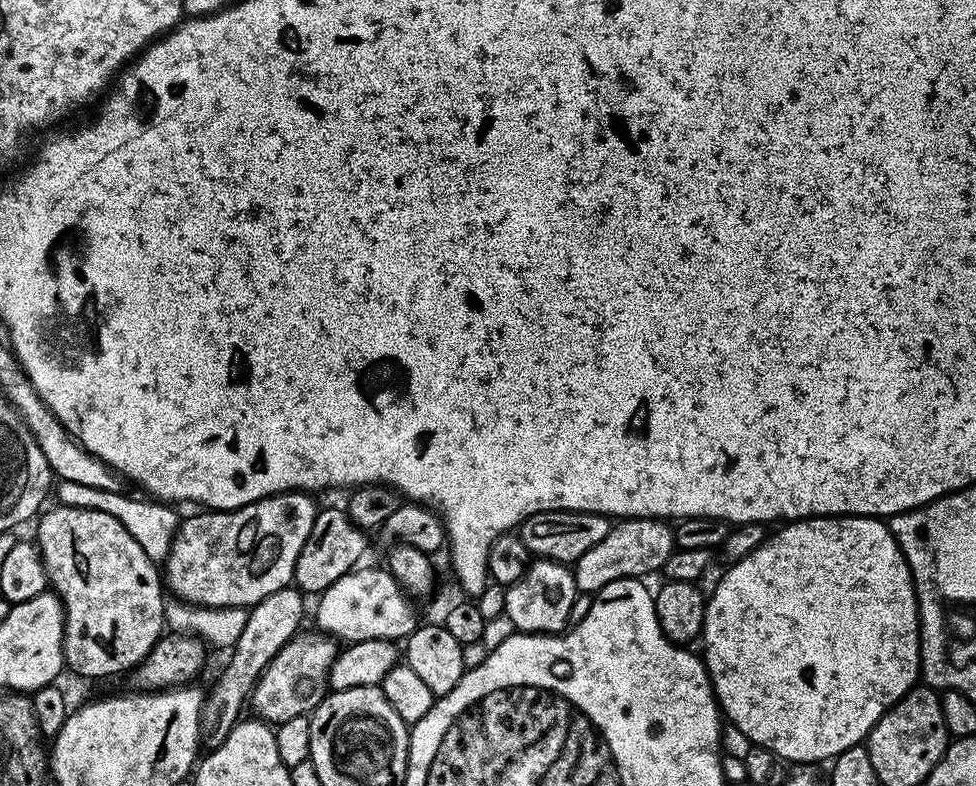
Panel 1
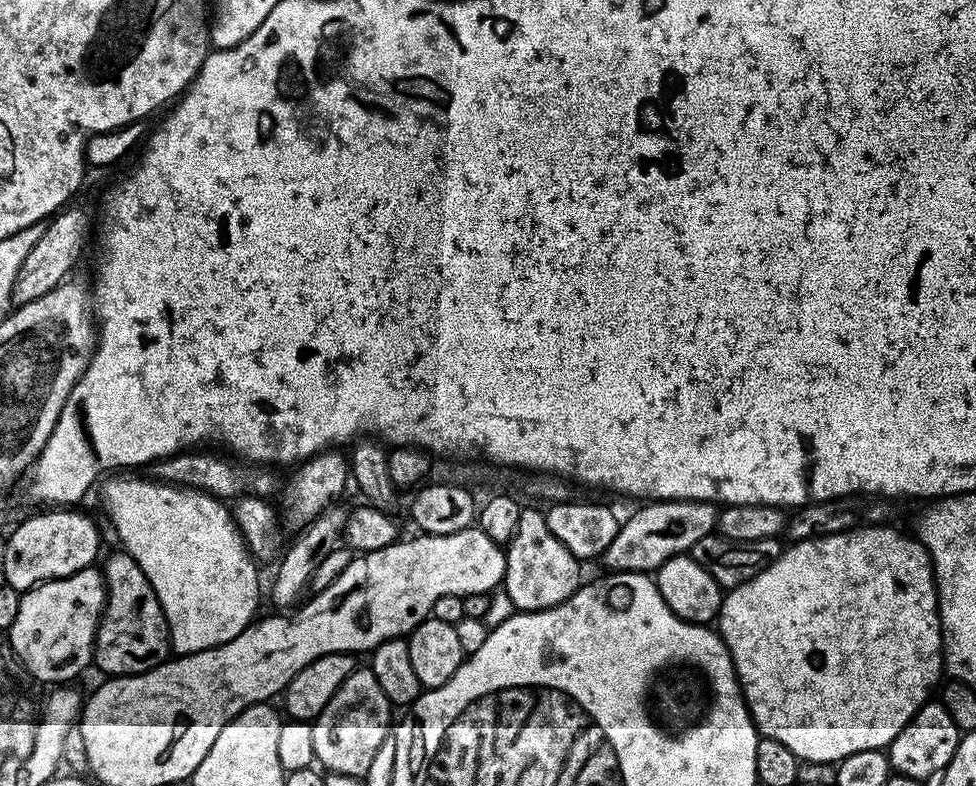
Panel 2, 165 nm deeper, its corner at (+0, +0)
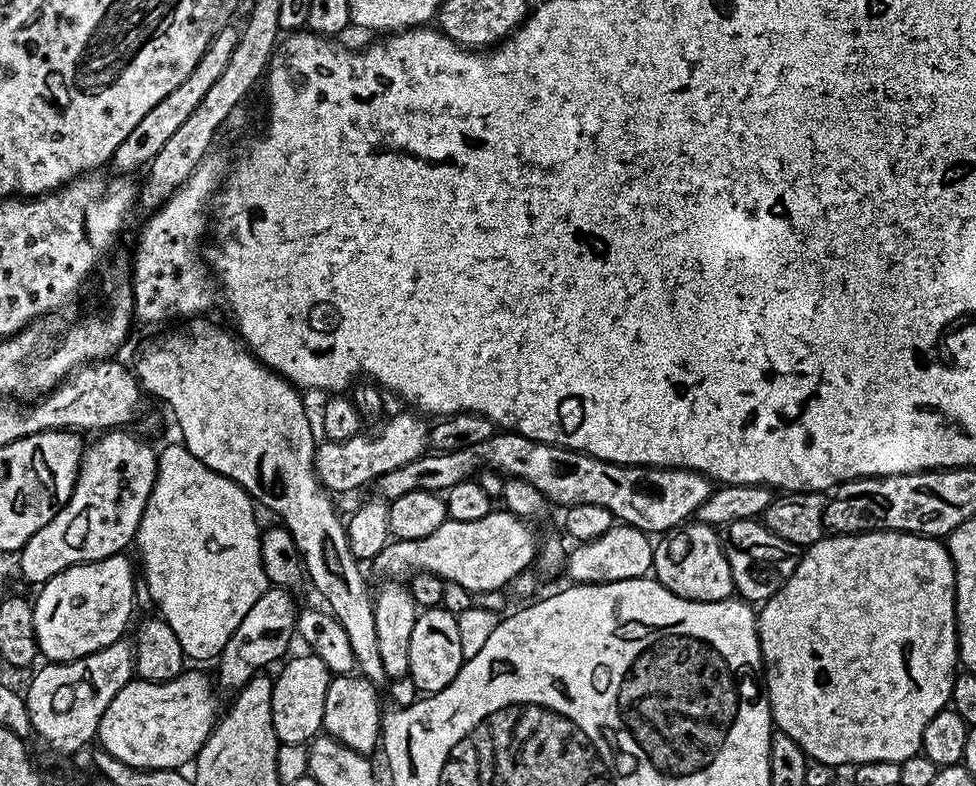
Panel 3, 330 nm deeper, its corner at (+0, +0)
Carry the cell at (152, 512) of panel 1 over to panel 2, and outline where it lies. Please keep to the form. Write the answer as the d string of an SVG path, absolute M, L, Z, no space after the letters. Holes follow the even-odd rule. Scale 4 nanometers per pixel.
M116 474L108 478L113 480L105 479L99 485L100 496L108 511L105 512L107 519L117 530L119 543L134 558L134 562L142 566L142 574L146 574L150 586L154 586L154 594L168 623L171 651L185 656L238 638L238 634L242 634L242 630L253 623L257 615L260 576L256 573L257 561L240 535L229 505L208 492L182 488L179 484L162 484L159 480L136 475L140 474Z

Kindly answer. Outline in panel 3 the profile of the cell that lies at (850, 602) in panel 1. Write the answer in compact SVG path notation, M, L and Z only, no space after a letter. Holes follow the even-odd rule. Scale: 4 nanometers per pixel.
M861 532L858 536L825 535L817 544L807 545L803 549L794 574L790 574L787 582L769 600L765 600L759 605L756 629L758 630L758 638L760 639L760 653L764 659L764 679L762 683L764 691L768 694L768 705L772 711L773 725L779 731L785 732L790 738L794 738L794 742L798 742L798 746L802 751L809 758L817 760L818 762L826 762L833 766L841 766L840 764L855 766L857 764L865 764L866 762L894 762L899 765L906 758L915 756L921 751L924 742L924 731L926 730L926 726L930 726L930 718L934 718L939 712L943 712L949 707L952 698L952 687L958 675L958 649L956 646L956 575L954 574L954 566L952 565L952 559L950 558L948 549L939 539L931 536L915 536L909 532Z

